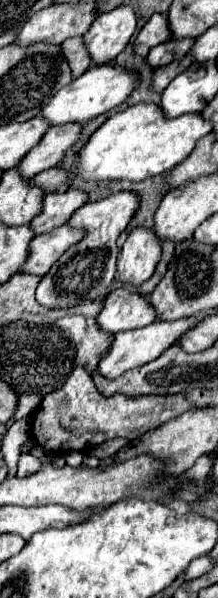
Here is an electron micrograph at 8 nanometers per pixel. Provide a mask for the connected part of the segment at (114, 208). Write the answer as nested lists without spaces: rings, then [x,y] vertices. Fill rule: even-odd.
[[[122,190],[118,194],[112,194],[98,202],[88,202],[84,208],[74,212],[74,218],[70,224],[78,228],[86,228],[86,236],[82,242],[78,242],[74,248],[64,252],[64,256],[50,268],[50,272],[42,278],[42,282],[36,288],[36,300],[38,304],[46,308],[68,308],[78,304],[78,300],[84,298],[104,298],[108,294],[108,288],[116,276],[116,258],[118,248],[116,240],[122,230],[126,230],[128,222],[140,208],[140,196],[128,190]]]

